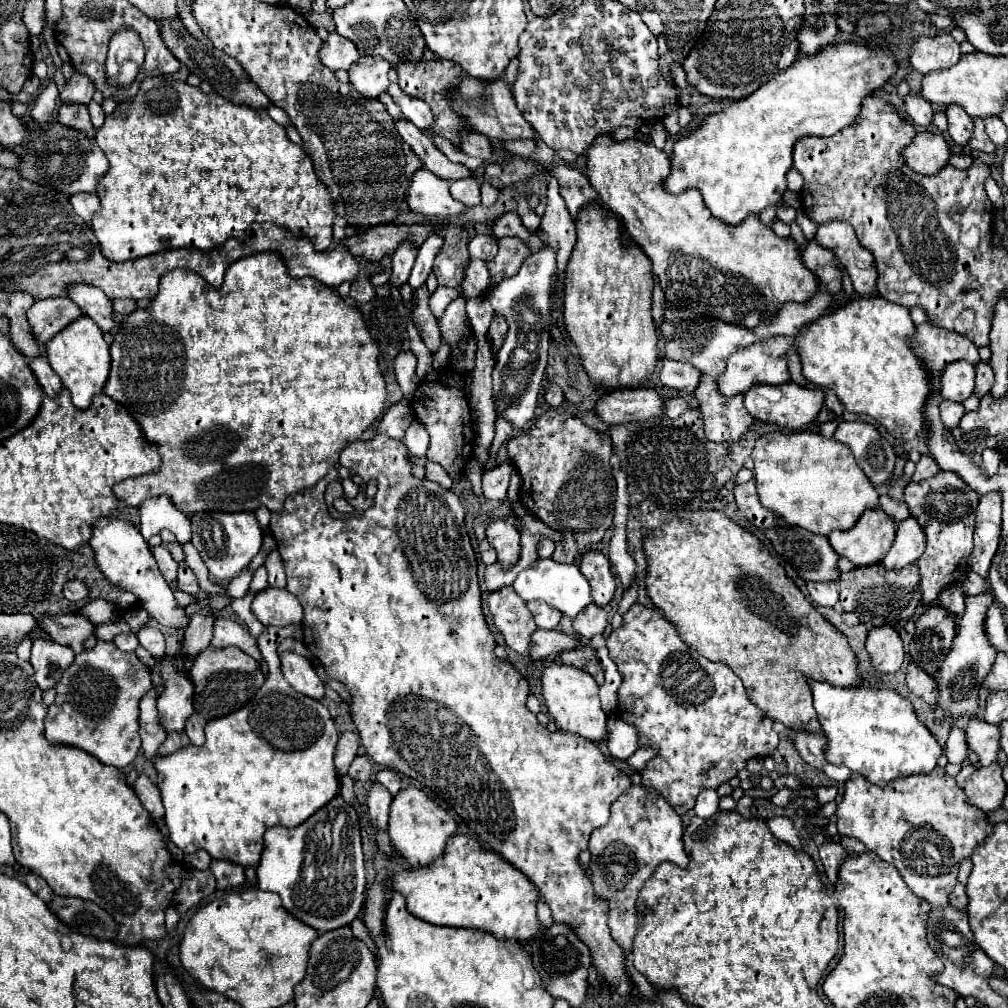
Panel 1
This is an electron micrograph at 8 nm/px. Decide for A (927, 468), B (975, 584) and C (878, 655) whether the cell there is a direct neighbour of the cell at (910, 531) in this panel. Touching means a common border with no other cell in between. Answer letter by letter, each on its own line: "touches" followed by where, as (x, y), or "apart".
A: apart
B: apart
C: apart

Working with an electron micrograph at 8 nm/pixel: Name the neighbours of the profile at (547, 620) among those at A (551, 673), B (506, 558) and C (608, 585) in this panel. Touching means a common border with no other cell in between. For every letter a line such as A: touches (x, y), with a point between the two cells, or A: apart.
A: apart
B: apart
C: apart

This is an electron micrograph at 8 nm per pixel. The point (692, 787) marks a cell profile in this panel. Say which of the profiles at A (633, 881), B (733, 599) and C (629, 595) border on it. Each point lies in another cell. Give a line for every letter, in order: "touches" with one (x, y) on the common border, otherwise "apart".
A: touches (662, 797)
B: touches (716, 662)
C: touches (629, 608)

